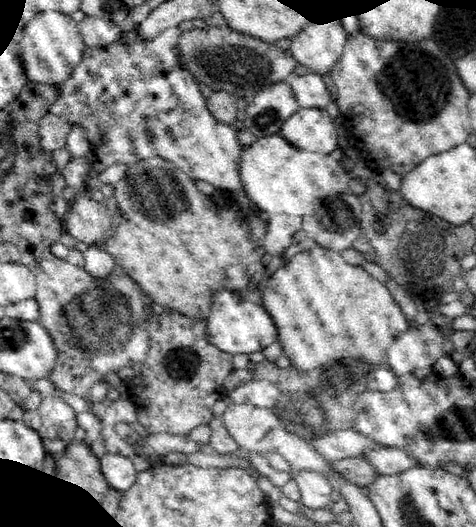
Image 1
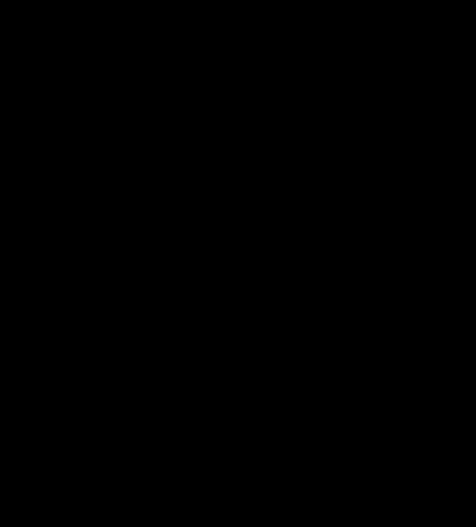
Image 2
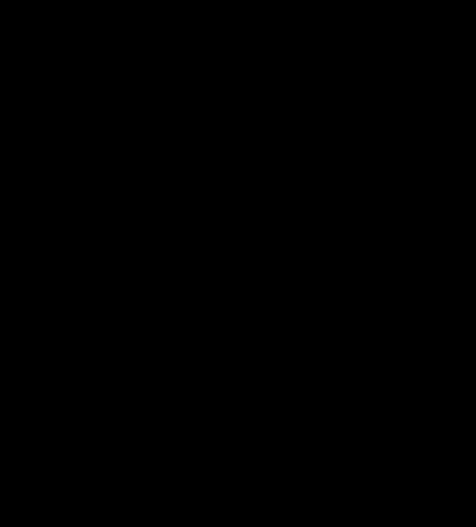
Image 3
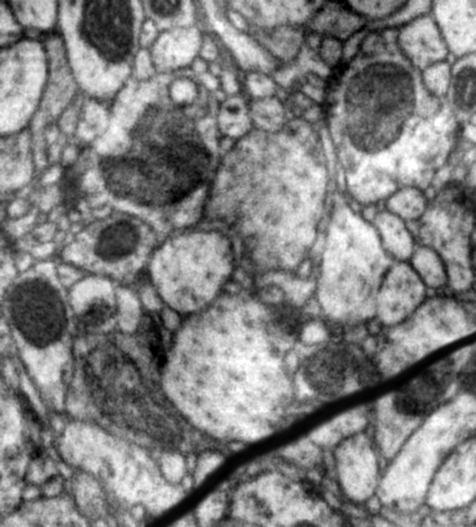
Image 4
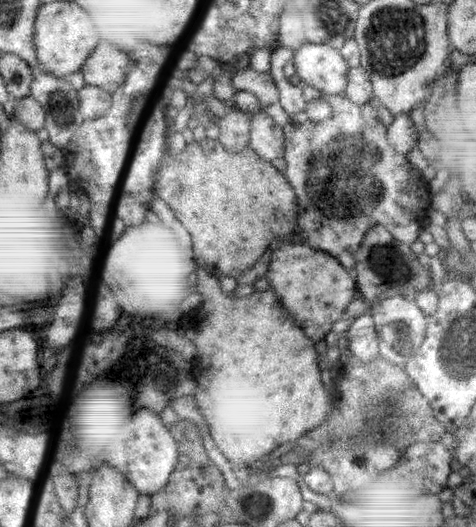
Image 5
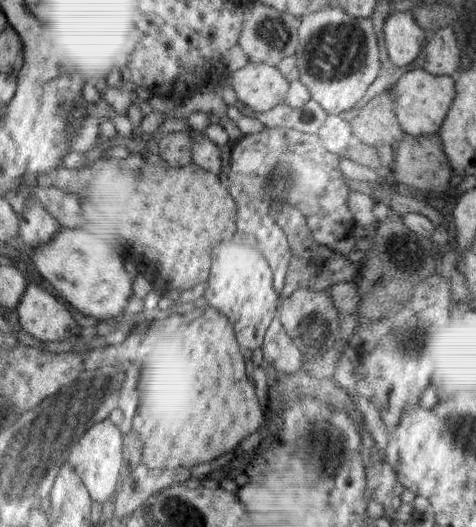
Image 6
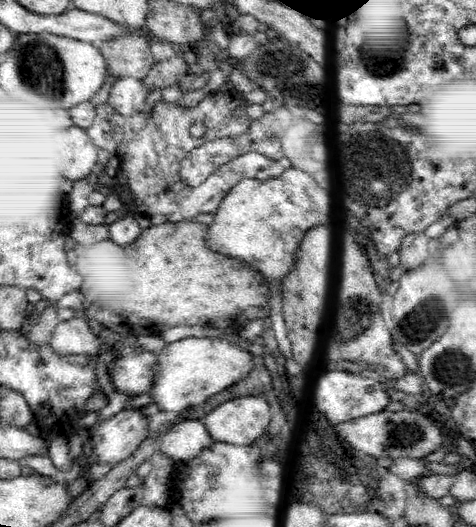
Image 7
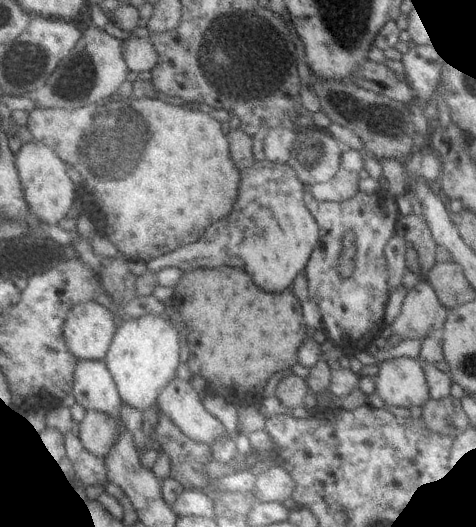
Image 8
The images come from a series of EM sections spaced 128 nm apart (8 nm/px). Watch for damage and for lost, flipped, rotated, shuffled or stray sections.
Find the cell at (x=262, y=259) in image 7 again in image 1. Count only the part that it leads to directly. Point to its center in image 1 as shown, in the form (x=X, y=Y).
(x=238, y=325)

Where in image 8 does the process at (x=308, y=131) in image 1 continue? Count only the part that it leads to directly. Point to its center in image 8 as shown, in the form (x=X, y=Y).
(x=87, y=331)

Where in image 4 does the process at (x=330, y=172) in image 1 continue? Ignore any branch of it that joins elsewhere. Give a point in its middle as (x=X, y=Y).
(x=353, y=265)

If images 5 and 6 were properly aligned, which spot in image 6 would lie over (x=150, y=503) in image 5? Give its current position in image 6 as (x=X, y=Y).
(x=101, y=512)

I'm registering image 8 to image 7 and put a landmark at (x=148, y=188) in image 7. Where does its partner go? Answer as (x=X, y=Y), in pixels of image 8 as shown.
(x=344, y=317)

